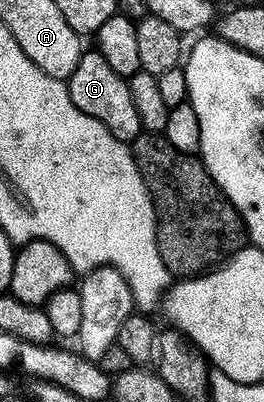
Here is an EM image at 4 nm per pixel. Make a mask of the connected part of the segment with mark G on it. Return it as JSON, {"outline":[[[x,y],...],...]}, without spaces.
{"outline":[[[97,49],[83,50],[80,61],[76,61],[76,69],[72,69],[66,83],[68,93],[72,97],[72,105],[80,109],[80,113],[88,113],[88,117],[96,117],[112,137],[127,145],[133,144],[134,139],[143,134],[140,117],[136,113],[136,105],[132,105],[132,93],[127,76],[115,73],[108,61],[100,57]]]}

